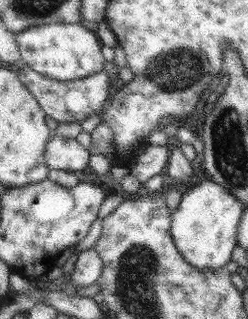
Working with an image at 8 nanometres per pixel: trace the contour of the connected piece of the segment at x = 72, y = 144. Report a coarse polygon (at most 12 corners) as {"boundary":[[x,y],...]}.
{"boundary":[[52,135],[49,170],[85,170],[92,151],[75,138]]}

